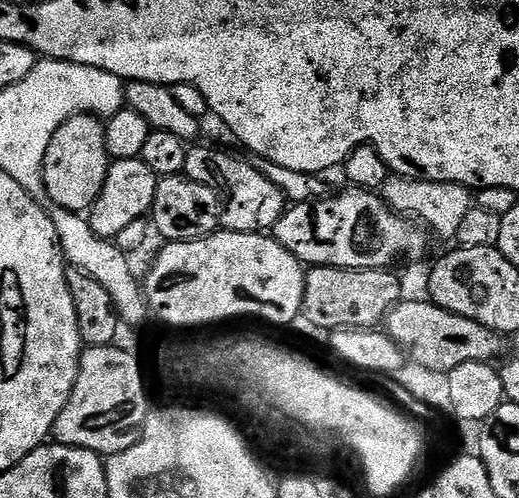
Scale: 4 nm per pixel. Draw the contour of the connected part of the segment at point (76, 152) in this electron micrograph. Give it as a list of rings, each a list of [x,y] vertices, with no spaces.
[[[90,114],[70,116],[53,134],[49,150],[45,150],[43,181],[48,201],[56,208],[86,213],[95,205],[101,186],[105,186],[108,163],[104,121]]]

